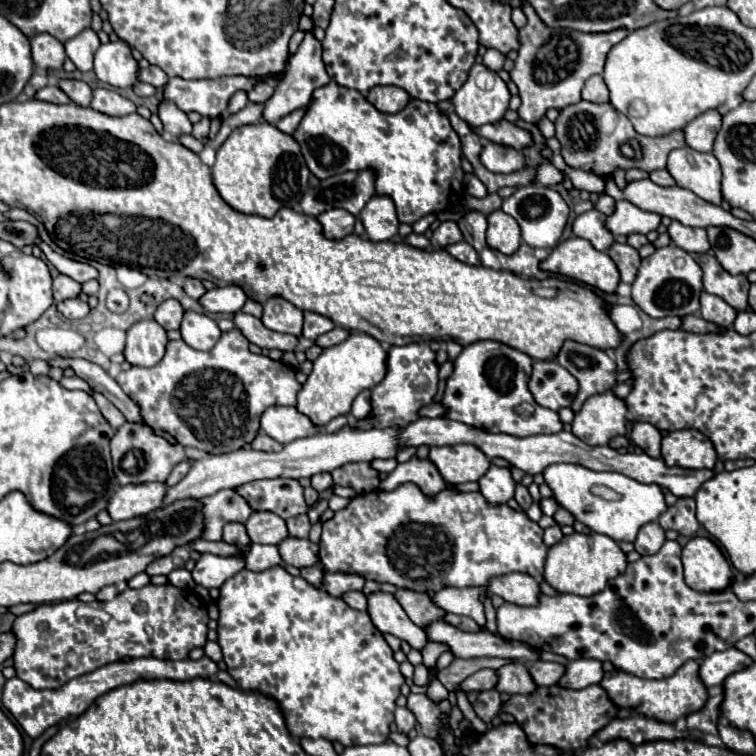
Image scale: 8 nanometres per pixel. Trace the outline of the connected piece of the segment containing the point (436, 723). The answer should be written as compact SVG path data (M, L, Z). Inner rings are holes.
M410 694L406 706L414 712L418 724L422 726L422 734L430 736L430 738L434 738L440 730L440 720L438 720L440 714L450 712L450 702L448 700L436 704L426 694Z

